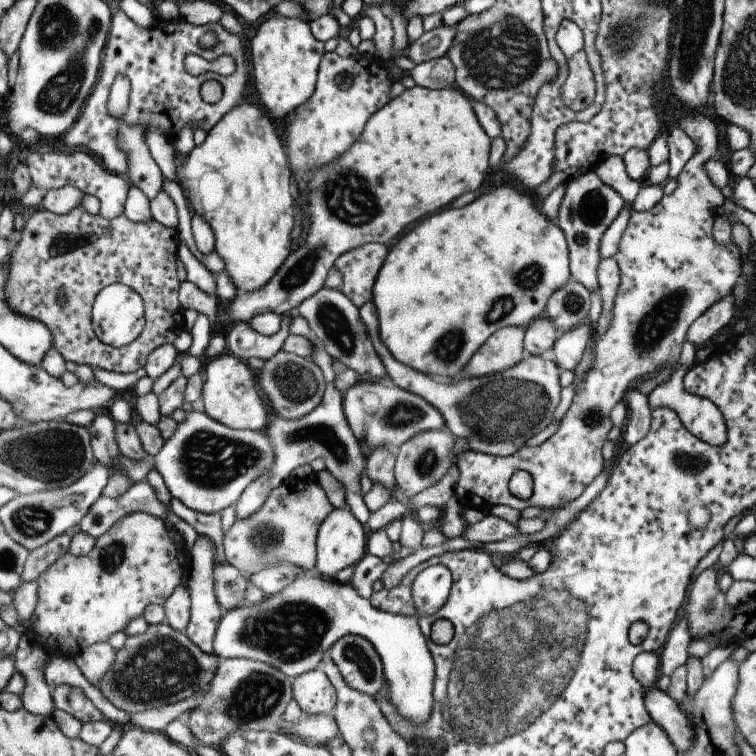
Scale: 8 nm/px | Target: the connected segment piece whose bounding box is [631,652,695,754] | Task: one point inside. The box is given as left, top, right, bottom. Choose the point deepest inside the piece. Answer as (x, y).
(664, 711)

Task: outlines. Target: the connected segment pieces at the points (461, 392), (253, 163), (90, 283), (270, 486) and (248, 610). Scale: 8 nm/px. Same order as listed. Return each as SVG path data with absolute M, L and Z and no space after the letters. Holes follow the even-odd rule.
M371 300L359 308L359 314L363 324L367 326L375 350L379 350L381 358L385 360L385 366L389 368L389 382L433 404L441 412L445 426L449 426L449 430L453 430L453 434L457 434L461 440L467 440L469 452L507 458L517 450L521 450L531 436L535 436L537 432L545 430L551 424L551 414L559 404L559 392L561 392L557 380L561 370L557 368L555 362L543 360L541 356L525 354L521 362L517 362L509 370L503 370L501 374L489 374L483 378L459 376L457 380L449 382L435 380L431 376L407 368L393 356L389 346L385 346L385 342L381 340L377 308Z
M241 104L239 108L235 108L235 110L231 110L213 130L209 130L209 138L201 144L201 146L195 146L193 148L193 152L189 154L189 158L187 160L181 160L181 158L177 158L177 182L179 182L179 186L181 186L181 190L183 190L183 196L185 196L185 200L191 204L191 208L193 208L193 216L203 216L211 226L213 226L213 230L215 230L215 238L217 238L217 252L223 256L223 260L225 260L225 264L227 264L227 274L233 278L233 282L237 284L237 288L239 288L239 292L243 292L243 294L253 294L253 292L259 292L259 290L263 290L265 286L269 286L269 282L281 272L281 266L285 266L285 262L293 256L293 252L295 252L295 238L293 238L293 232L295 232L295 216L297 216L297 208L295 208L295 196L293 196L293 172L291 172L291 168L289 168L289 158L287 158L287 152L285 152L285 144L283 144L283 140L281 140L281 136L279 136L279 128L275 128L273 126L273 122L271 122L271 116L269 114L265 114L263 110L261 110L263 106L253 106L253 104Z
M41 208L27 220L21 242L11 252L9 282L3 298L11 310L47 324L53 332L55 348L69 362L131 376L147 366L157 348L175 344L185 332L185 310L179 302L179 252L181 240L177 228L173 230L157 218L135 222L123 214L115 220L107 220L101 214L93 216L85 208L59 216ZM115 284L137 290L147 306L147 326L143 334L137 342L125 346L103 340L93 326L97 296L107 286ZM61 292L67 294L67 306L61 306L59 302Z
M329 384L327 394L325 394L325 402L313 414L309 414L307 418L299 418L299 420L287 420L287 418L277 416L267 426L265 432L269 434L273 450L275 450L275 466L269 472L261 474L245 490L241 500L235 504L239 520L253 518L253 514L257 514L257 510L261 510L261 506L269 502L269 496L281 484L291 480L291 474L293 474L295 468L305 466L305 464L311 466L315 460L323 460L323 462L327 462L327 472L331 472L333 476L337 476L339 482L343 482L343 492L345 492L345 498L347 498L347 506L353 508L357 518L367 526L371 510L365 502L365 496L361 494L361 476L367 470L365 460L369 460L369 454L365 452L363 444L355 436L349 420L345 418L345 396L335 384Z
M307 570L307 574L295 584L287 586L281 594L267 598L261 606L243 606L233 612L225 612L215 640L215 654L221 660L231 658L251 658L257 662L267 662L291 678L299 678L307 672L313 672L323 666L325 652L331 650L345 636L363 636L373 642L381 660L385 662L385 680L389 686L389 698L397 706L401 718L405 718L413 726L425 726L429 722L433 710L433 686L435 686L435 662L431 658L425 636L421 634L421 626L417 616L401 616L375 608L371 600L363 598L357 588L351 584L341 584L335 578L325 578L321 570Z

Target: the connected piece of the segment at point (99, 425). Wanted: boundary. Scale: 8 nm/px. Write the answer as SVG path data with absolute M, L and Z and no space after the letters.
M103 414L93 422L93 426L89 430L93 434L93 450L97 456L95 460L99 464L109 466L109 470L111 470L111 478L109 478L109 486L105 488L105 496L121 498L137 482L131 482L129 474L121 472L119 458L123 456L123 450L119 448L119 440L117 440L117 420L113 416Z

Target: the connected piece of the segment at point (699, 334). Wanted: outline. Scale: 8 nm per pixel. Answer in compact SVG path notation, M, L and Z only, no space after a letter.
M733 294L723 296L705 314L701 314L697 320L691 322L685 342L691 342L697 348L701 348L703 342L715 336L733 318L733 310L735 310L735 296Z

